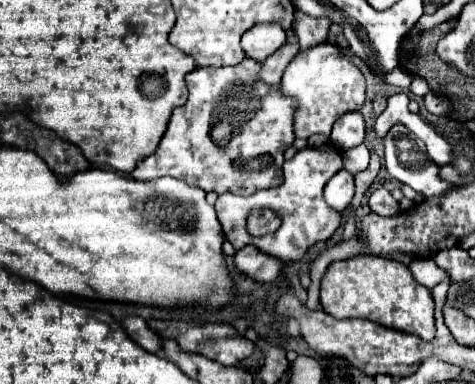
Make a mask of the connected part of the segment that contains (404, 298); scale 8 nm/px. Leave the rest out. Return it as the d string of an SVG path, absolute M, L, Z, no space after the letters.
M358 255L348 261L330 263L320 285L320 303L328 315L338 319L368 319L390 329L418 335L424 341L432 341L436 333L430 289L412 277L408 265L394 259Z

